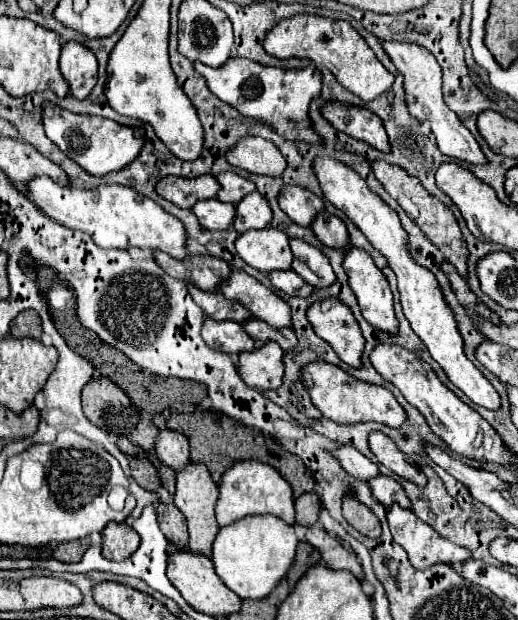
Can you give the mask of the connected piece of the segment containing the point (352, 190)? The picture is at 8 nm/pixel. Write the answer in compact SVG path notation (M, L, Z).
M317 157L313 161L313 171L317 175L317 181L319 181L319 187L325 195L325 199L331 201L337 209L341 209L361 229L361 233L371 241L371 245L389 259L389 265L395 271L397 281L399 281L403 313L405 313L411 329L415 331L415 335L419 335L419 339L427 347L429 355L441 365L441 369L445 371L449 381L455 387L459 387L475 405L481 405L485 409L493 409L493 411L499 409L501 403L499 403L497 391L463 353L463 339L459 335L459 329L455 327L455 319L451 315L451 309L447 307L447 303L439 291L437 279L431 275L431 271L427 271L425 267L417 265L411 259L411 255L407 251L407 233L403 231L397 213L377 193L373 193L367 187L365 179L359 173L355 173L345 163L337 161L337 159L329 159L329 157Z

